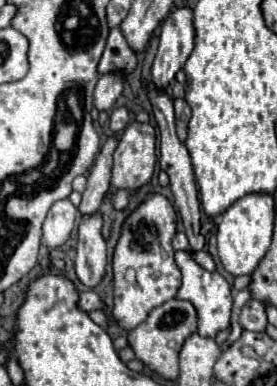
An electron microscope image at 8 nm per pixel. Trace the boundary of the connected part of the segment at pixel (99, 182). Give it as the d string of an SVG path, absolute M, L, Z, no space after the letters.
M115 136L107 138L107 142L103 144L95 166L91 168L89 176L87 176L87 188L83 192L83 200L81 200L81 214L93 214L99 210L103 198L109 194L111 188L111 166L113 166L113 152L115 146L119 144L119 140Z

